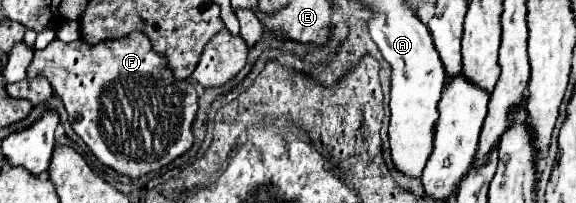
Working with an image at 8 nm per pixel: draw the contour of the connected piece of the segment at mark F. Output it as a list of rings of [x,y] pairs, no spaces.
[[[132,31],[130,35],[114,41],[102,41],[98,45],[86,43],[82,39],[74,43],[62,43],[60,39],[54,39],[46,49],[34,51],[34,59],[26,71],[26,79],[34,77],[46,77],[50,81],[54,93],[62,99],[68,111],[74,133],[88,145],[88,149],[98,157],[100,163],[120,175],[138,179],[152,171],[160,171],[174,159],[188,153],[194,143],[192,123],[198,113],[200,95],[188,81],[180,81],[174,77],[166,63],[166,57],[154,51],[150,39],[140,31]]]

